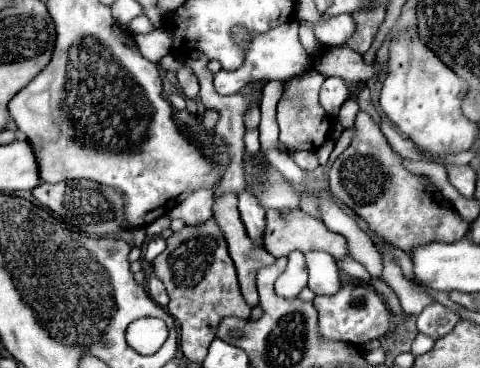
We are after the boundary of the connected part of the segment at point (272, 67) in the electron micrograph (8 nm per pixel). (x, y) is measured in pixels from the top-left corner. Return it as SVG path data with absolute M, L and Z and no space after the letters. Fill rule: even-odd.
M291 20L287 24L281 24L281 26L275 26L269 32L253 34L253 36L250 36L243 27L233 27L232 38L244 48L245 61L239 70L231 70L231 72L219 70L213 79L215 91L227 96L227 94L237 94L243 86L247 86L249 82L255 82L255 80L279 80L279 82L285 82L285 80L289 80L293 76L303 74L311 66L311 58L305 52L305 48L301 46L297 32L299 32L299 24L295 20Z

